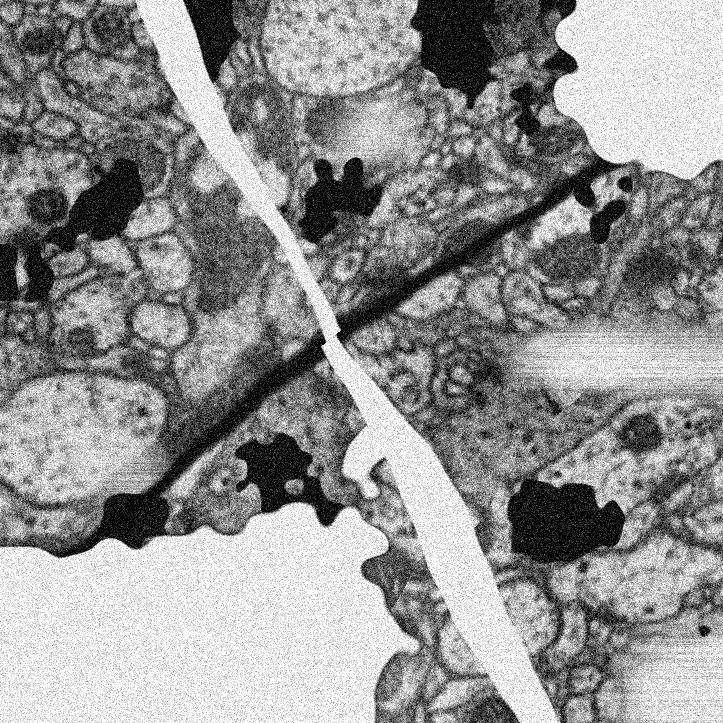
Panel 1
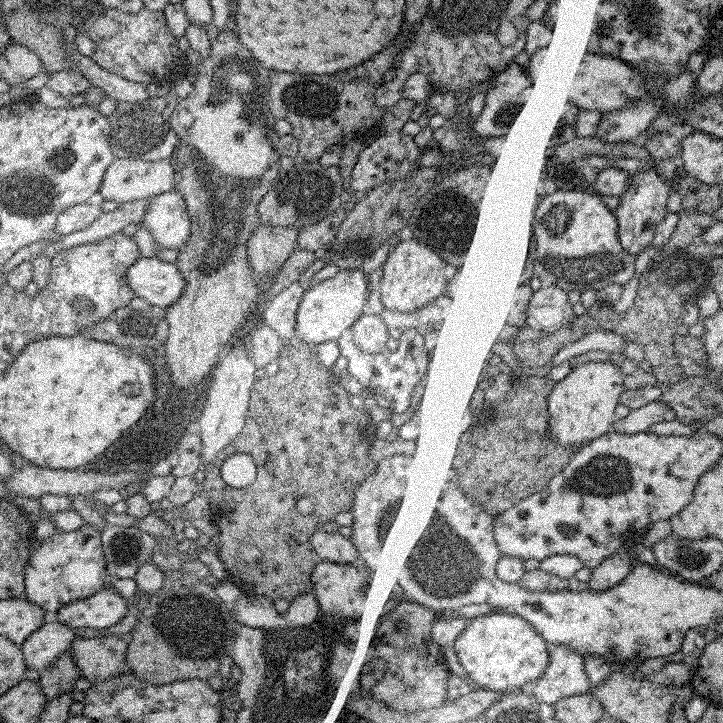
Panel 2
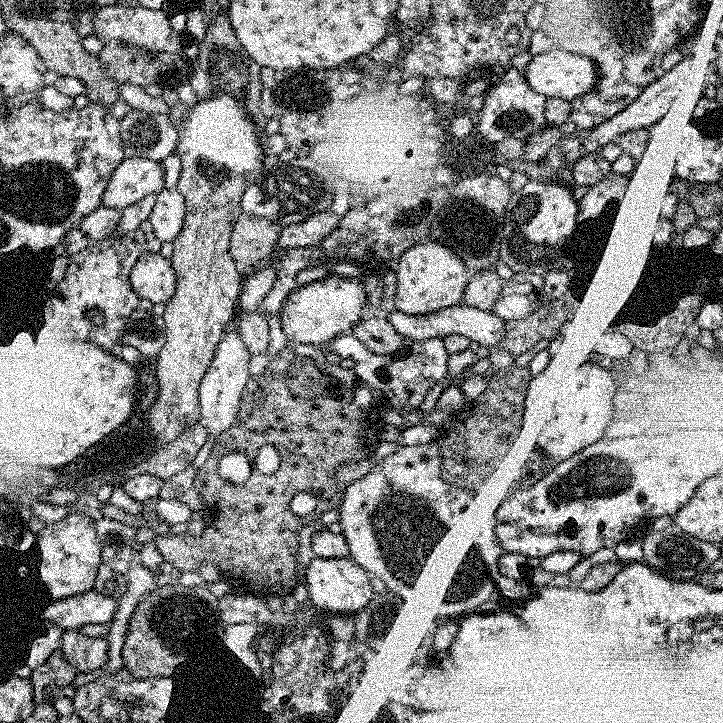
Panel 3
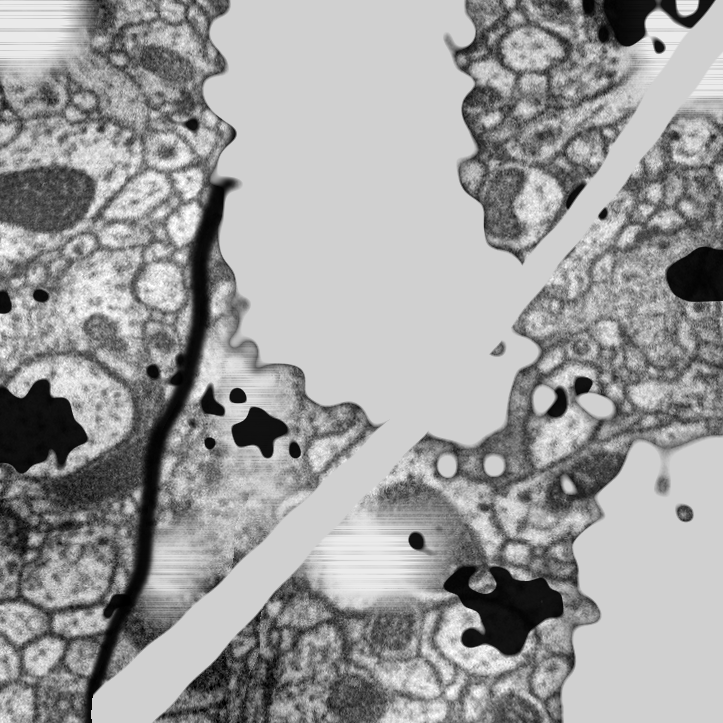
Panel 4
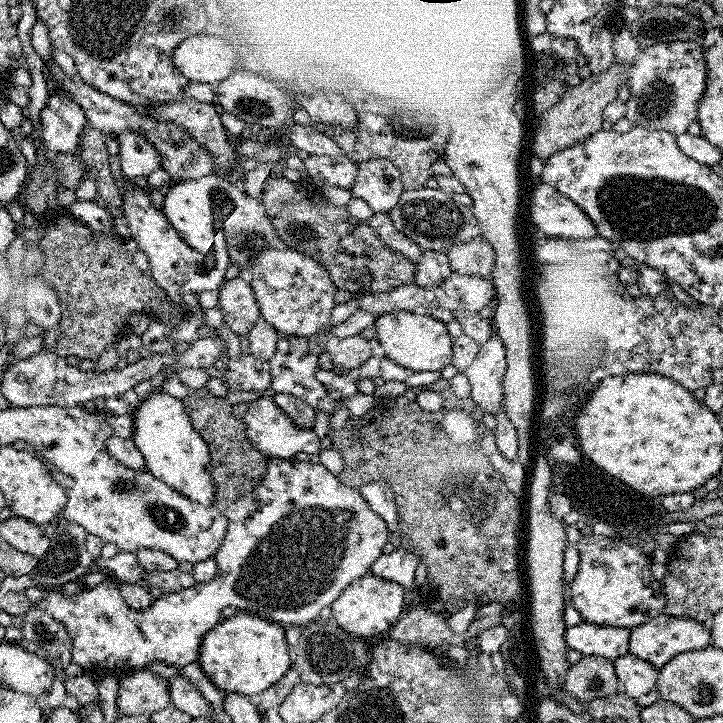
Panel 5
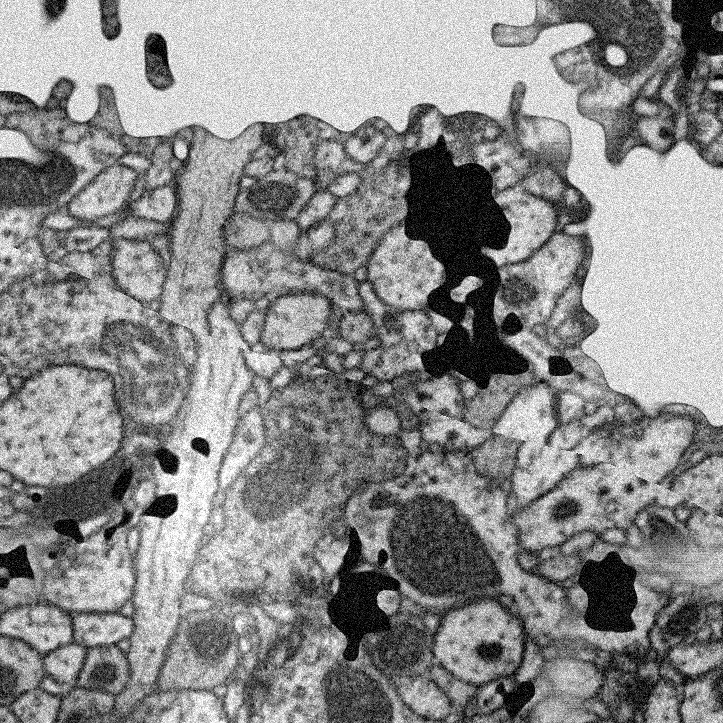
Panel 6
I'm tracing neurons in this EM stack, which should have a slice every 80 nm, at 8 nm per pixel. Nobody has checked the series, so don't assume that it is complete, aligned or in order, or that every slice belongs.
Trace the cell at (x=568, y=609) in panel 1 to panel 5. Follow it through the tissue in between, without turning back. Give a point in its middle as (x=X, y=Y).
(x=182, y=695)

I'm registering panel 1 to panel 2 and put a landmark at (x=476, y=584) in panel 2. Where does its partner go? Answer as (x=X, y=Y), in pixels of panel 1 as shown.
(x=497, y=546)

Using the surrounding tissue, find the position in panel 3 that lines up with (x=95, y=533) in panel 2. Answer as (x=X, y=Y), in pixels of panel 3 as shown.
(x=89, y=529)

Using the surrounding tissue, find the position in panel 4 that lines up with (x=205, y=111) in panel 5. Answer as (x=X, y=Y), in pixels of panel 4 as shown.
(x=518, y=102)

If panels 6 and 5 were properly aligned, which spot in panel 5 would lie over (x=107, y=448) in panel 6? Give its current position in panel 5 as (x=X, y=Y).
(x=608, y=459)

